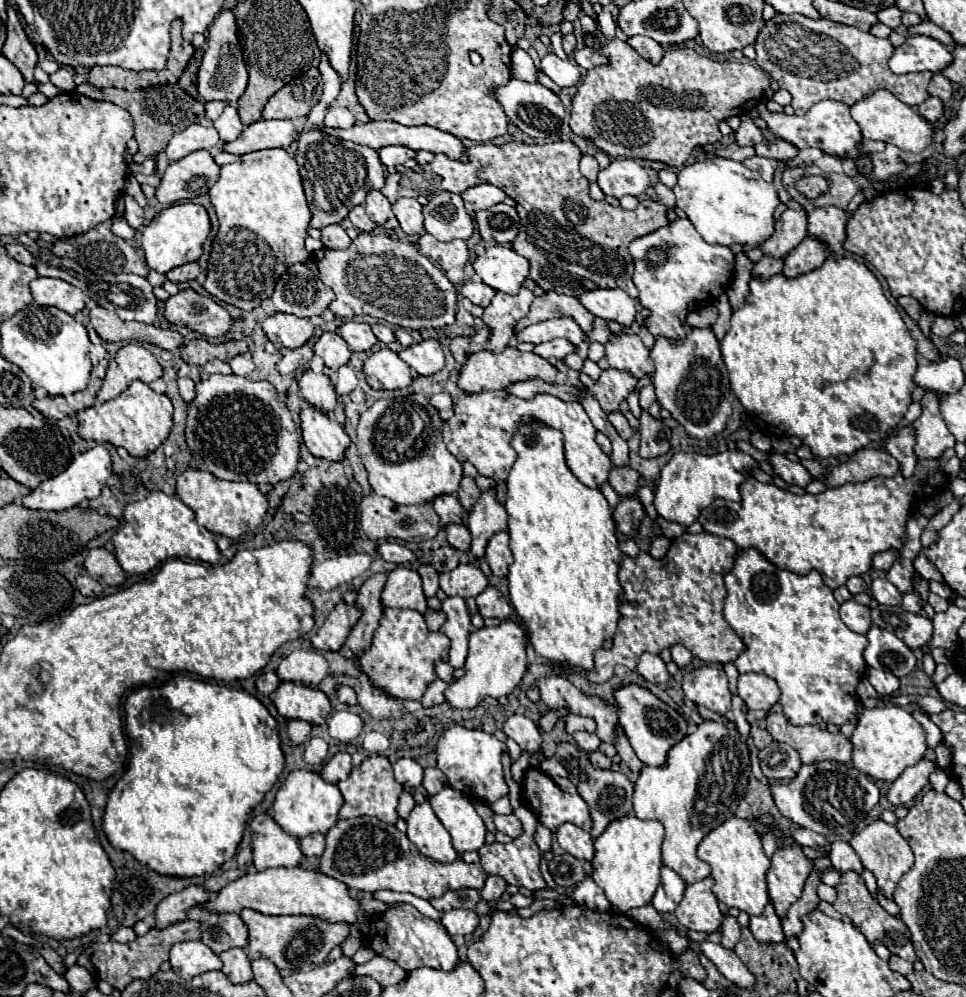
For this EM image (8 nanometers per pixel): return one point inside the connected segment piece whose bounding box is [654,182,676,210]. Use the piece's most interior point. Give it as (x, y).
(665, 195)

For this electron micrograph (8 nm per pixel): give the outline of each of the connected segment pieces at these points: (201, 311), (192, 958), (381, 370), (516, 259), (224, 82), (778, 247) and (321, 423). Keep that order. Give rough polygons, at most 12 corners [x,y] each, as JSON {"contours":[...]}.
{"contours":[[[194,290],[170,296],[164,316],[208,338],[224,336],[232,318]],[[200,940],[172,946],[170,966],[184,980],[222,970]],[[390,348],[364,362],[374,390],[412,384],[412,368]],[[496,244],[474,260],[484,284],[512,296],[530,264]],[[222,10],[208,28],[198,92],[238,102],[248,72],[236,16]],[[786,210],[776,234],[760,244],[764,256],[784,258],[808,234],[804,210]],[[312,406],[300,412],[312,456],[344,460],[350,438],[336,420]]]}

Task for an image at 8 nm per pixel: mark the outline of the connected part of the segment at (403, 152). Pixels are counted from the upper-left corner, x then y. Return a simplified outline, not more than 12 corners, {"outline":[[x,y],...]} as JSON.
{"outline":[[406,146],[378,150],[380,162],[388,168],[414,158]]}

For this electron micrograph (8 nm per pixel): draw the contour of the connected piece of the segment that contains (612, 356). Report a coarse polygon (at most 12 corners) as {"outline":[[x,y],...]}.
{"outline":[[612,334],[610,368],[634,378],[654,372],[650,350],[636,334]]}

